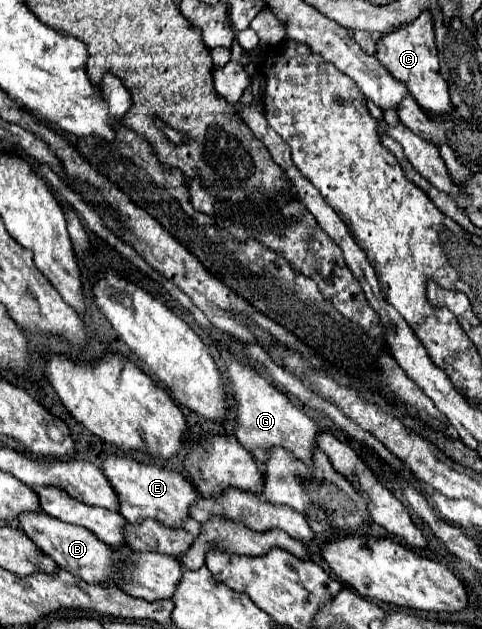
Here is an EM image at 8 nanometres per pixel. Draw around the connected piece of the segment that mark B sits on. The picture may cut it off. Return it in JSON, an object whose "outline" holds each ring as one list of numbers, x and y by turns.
{"outline":[[31,511,31,513,21,513,17,517,19,529,39,545,39,549,49,555,61,569,67,569,73,575,79,575,87,583,103,583,107,587,117,587,113,581,117,577,117,567,115,567,115,553,111,553,111,547,107,547,103,541,99,541,89,529,83,529,79,525,63,523,43,511]]}

